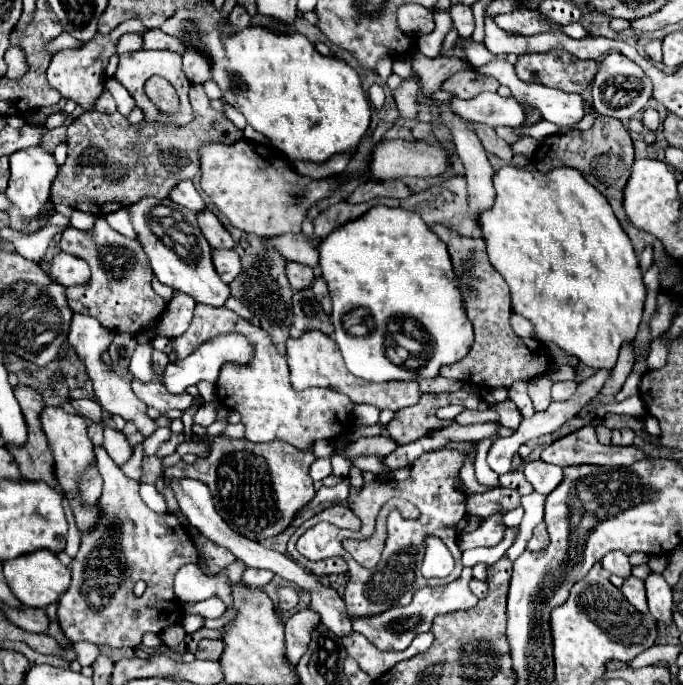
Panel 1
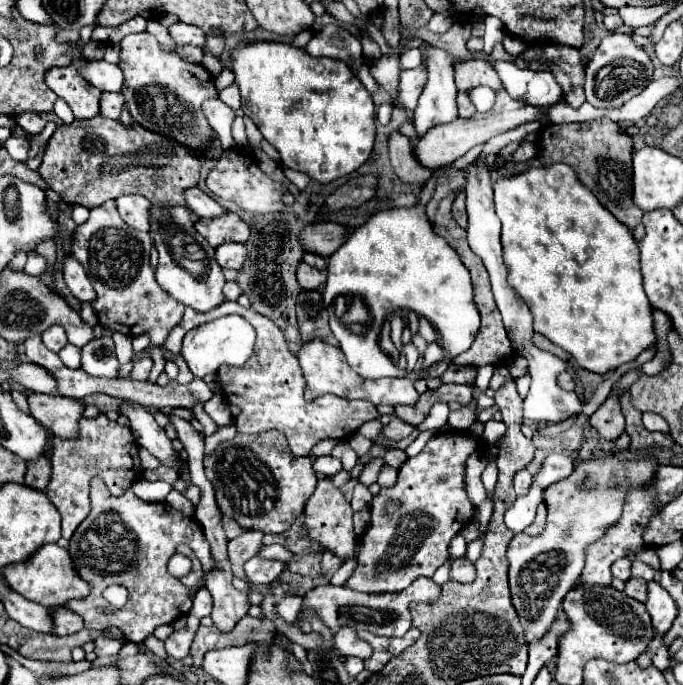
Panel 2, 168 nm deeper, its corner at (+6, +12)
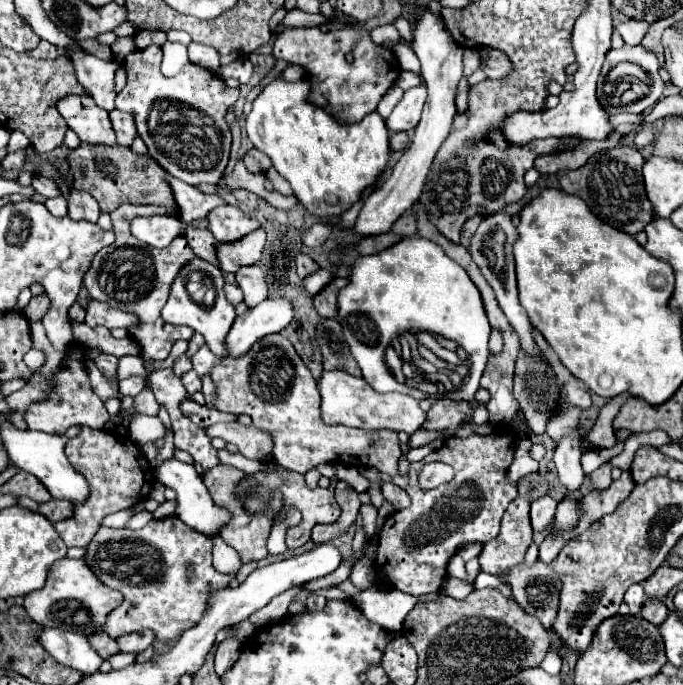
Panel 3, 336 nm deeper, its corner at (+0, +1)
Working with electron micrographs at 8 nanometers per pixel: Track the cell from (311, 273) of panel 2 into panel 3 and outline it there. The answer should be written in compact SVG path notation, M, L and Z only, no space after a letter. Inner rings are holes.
M334 277L318 295L314 295L314 307L320 317L336 317L338 305L336 305L336 293L348 283L344 277Z

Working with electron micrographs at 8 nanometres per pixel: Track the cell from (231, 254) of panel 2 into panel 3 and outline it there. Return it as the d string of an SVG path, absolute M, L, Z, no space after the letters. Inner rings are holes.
M248 265L240 267L234 275L238 287L244 291L244 303L248 307L258 305L268 297L268 285L266 285L266 275L262 275L262 269L258 265Z

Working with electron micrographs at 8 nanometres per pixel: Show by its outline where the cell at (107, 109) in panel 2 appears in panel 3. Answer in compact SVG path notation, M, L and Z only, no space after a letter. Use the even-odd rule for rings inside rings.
M112 109L112 111L110 111L110 121L112 121L112 125L114 125L118 143L130 147L132 141L134 141L134 137L138 135L138 133L136 133L136 125L134 125L134 117L132 117L130 113Z

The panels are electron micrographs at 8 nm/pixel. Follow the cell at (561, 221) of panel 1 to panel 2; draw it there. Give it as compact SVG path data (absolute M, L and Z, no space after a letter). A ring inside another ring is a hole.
M554 164L550 168L530 168L528 172L516 174L516 176L504 176L494 184L494 202L496 202L496 214L502 222L502 248L504 248L504 262L510 270L508 282L518 292L518 296L528 304L530 312L534 314L534 330L544 334L552 344L566 350L580 368L604 376L610 370L616 370L620 364L636 360L644 350L658 348L658 336L654 332L654 320L652 320L652 306L648 302L648 296L642 286L642 272L640 272L640 250L636 240L632 238L630 228L624 228L620 220L616 220L598 200L596 196L576 182L576 174L568 164Z

